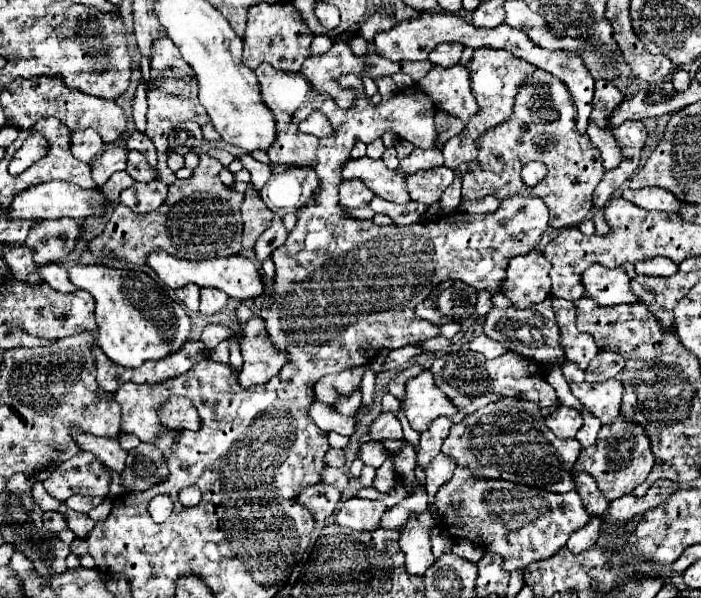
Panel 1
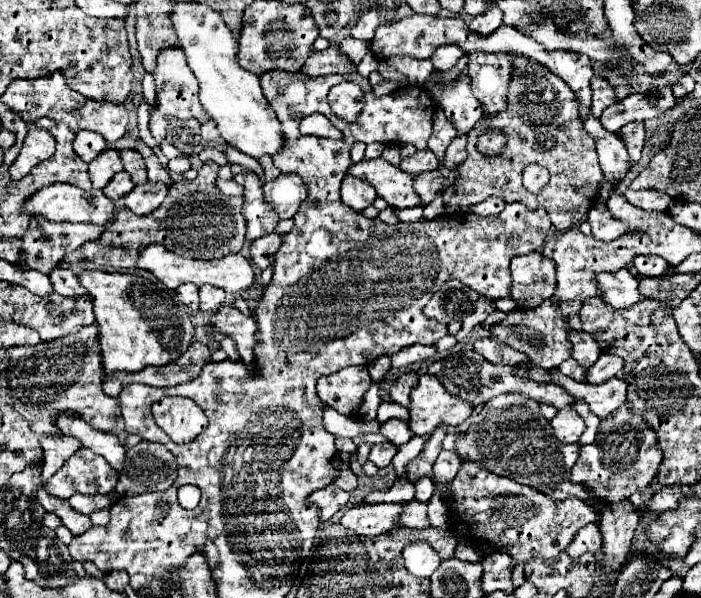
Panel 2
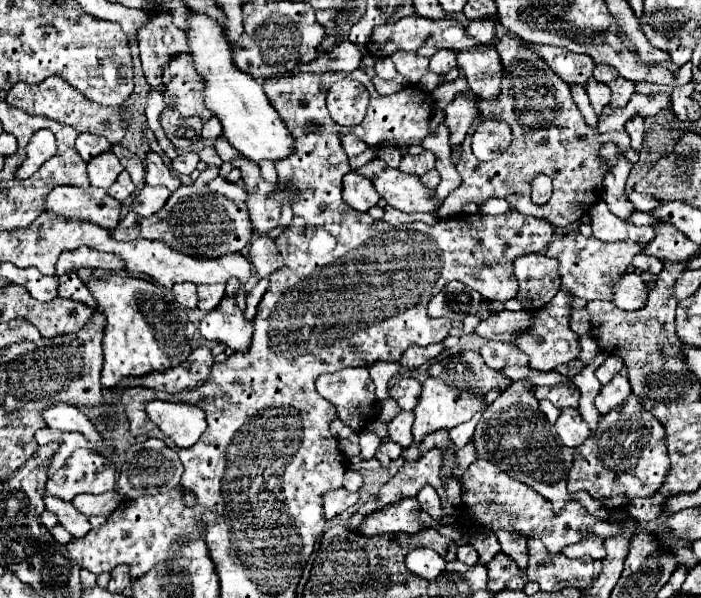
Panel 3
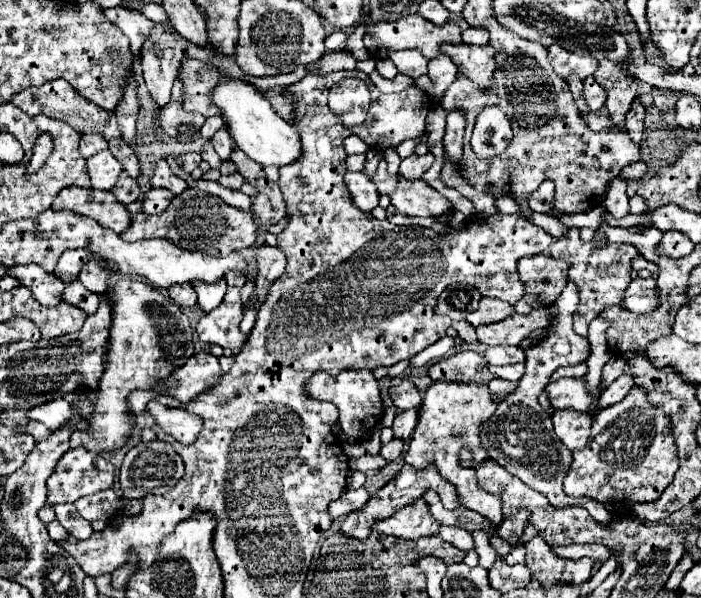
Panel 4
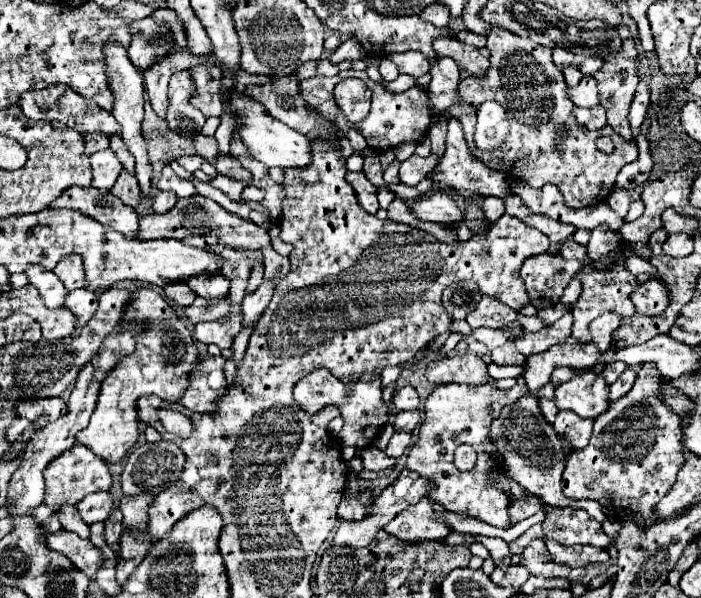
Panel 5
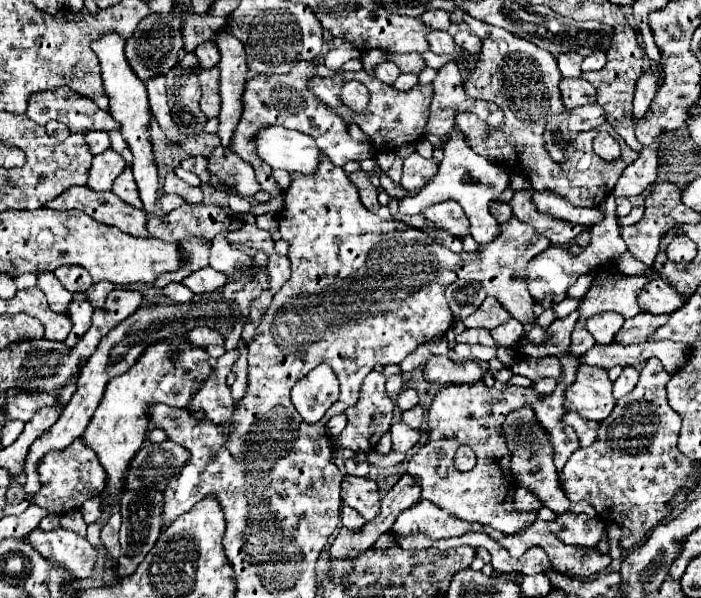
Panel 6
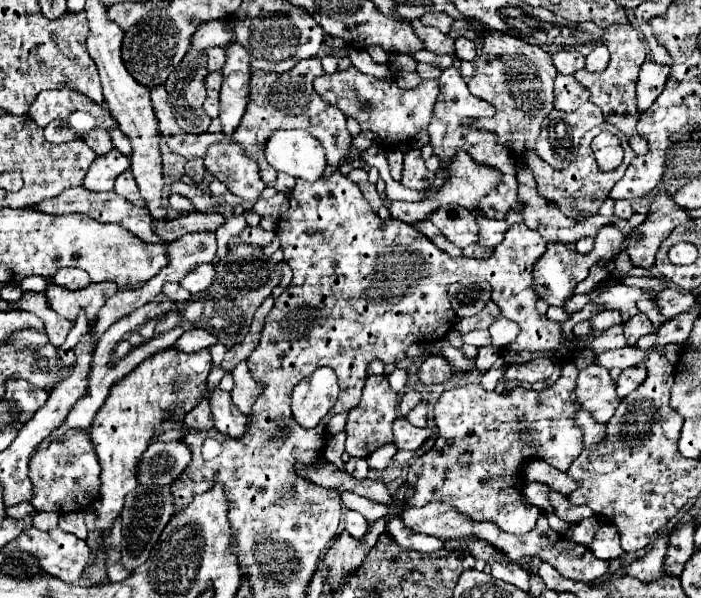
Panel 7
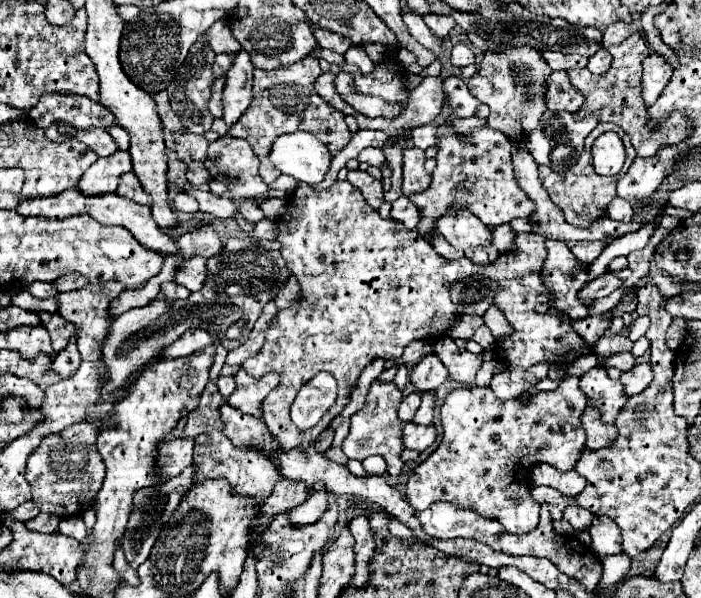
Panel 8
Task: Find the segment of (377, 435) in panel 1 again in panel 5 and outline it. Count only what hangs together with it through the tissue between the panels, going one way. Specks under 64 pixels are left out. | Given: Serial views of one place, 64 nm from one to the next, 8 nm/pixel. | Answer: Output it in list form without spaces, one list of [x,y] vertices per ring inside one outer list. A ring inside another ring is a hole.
[[[406,410],[406,412],[398,412],[396,414],[394,428],[396,430],[408,430],[408,432],[412,432],[418,424],[420,424],[420,410]]]

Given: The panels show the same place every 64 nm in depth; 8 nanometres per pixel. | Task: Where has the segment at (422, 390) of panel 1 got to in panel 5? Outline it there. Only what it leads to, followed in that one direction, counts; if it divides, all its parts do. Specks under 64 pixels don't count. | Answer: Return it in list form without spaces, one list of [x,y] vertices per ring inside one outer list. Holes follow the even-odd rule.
[[[442,384],[430,394],[424,406],[424,422],[420,426],[418,442],[410,448],[406,462],[408,470],[418,472],[422,478],[432,482],[434,490],[428,492],[430,500],[442,504],[448,512],[466,514],[496,528],[510,528],[510,500],[504,490],[498,490],[488,482],[494,470],[502,470],[502,460],[490,438],[490,424],[506,404],[512,404],[522,396],[526,396],[526,386],[518,384],[504,392],[492,384]],[[460,444],[470,444],[478,454],[478,462],[472,472],[460,472],[454,468],[454,450]]]

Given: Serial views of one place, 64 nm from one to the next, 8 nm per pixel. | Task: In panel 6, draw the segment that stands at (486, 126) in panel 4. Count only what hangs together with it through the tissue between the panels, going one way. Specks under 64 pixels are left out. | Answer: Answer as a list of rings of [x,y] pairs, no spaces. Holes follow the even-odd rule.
[[[448,62],[446,66],[442,66],[438,70],[438,76],[434,78],[434,98],[432,98],[432,106],[430,106],[430,120],[426,124],[426,140],[434,146],[434,150],[446,146],[446,142],[450,140],[450,132],[456,124],[454,118],[460,112],[472,112],[482,118],[484,122],[488,122],[490,126],[494,126],[494,124],[498,126],[502,122],[502,110],[494,102],[478,102],[478,100],[466,96],[464,82],[462,82],[456,62]]]

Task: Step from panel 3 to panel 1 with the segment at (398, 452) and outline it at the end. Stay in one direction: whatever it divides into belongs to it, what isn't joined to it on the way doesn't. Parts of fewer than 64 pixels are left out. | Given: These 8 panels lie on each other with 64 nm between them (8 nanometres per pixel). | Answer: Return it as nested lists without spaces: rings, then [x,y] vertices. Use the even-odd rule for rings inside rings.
[[[368,442],[362,446],[362,452],[360,452],[360,460],[364,464],[370,464],[374,468],[382,466],[382,462],[386,460],[386,454],[390,454],[382,442]]]

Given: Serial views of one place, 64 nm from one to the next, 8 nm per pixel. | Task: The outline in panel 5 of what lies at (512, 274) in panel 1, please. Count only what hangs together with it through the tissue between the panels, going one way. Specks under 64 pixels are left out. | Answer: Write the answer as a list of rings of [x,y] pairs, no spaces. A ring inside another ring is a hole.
[[[544,252],[528,258],[520,270],[520,276],[526,282],[530,302],[536,308],[548,308],[550,304],[560,302],[564,288],[578,270],[582,270],[582,262],[562,260],[560,254]]]

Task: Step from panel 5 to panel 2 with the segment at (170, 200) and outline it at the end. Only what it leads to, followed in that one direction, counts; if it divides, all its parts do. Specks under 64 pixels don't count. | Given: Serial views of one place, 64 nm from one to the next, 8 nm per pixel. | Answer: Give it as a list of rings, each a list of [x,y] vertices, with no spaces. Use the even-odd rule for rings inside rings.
[[[146,182],[142,186],[136,186],[128,196],[124,196],[126,208],[130,208],[134,214],[150,214],[154,212],[166,198],[168,188],[162,182]]]

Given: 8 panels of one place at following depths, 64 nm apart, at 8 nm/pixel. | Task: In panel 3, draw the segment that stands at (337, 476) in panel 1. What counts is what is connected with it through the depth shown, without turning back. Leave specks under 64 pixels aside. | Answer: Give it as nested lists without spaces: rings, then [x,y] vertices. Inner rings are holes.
[[[348,470],[346,476],[344,476],[344,488],[346,490],[360,490],[362,488],[362,474],[360,472],[354,472],[354,470]]]

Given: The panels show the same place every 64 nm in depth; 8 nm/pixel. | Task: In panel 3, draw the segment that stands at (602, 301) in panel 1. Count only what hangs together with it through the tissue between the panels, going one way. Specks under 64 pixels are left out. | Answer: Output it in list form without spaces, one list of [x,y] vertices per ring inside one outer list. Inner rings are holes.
[[[624,274],[614,284],[614,304],[622,310],[640,310],[646,304],[648,288],[638,274]]]

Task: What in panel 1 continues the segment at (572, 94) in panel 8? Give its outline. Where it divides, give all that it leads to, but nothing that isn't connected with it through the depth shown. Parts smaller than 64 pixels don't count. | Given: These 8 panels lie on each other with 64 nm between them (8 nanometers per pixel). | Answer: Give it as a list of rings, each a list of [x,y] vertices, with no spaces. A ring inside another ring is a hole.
[[[596,80],[596,90],[594,90],[594,104],[592,104],[592,120],[600,126],[606,128],[608,120],[606,114],[612,112],[620,102],[624,100],[624,94],[610,82],[606,80]]]

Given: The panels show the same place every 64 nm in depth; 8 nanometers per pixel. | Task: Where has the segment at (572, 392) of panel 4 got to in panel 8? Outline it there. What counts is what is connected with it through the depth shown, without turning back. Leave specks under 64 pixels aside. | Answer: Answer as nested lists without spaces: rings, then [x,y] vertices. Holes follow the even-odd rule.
[[[592,368],[580,378],[580,388],[588,398],[588,406],[596,406],[602,412],[602,422],[614,424],[628,398],[622,382],[610,380],[604,368]]]

